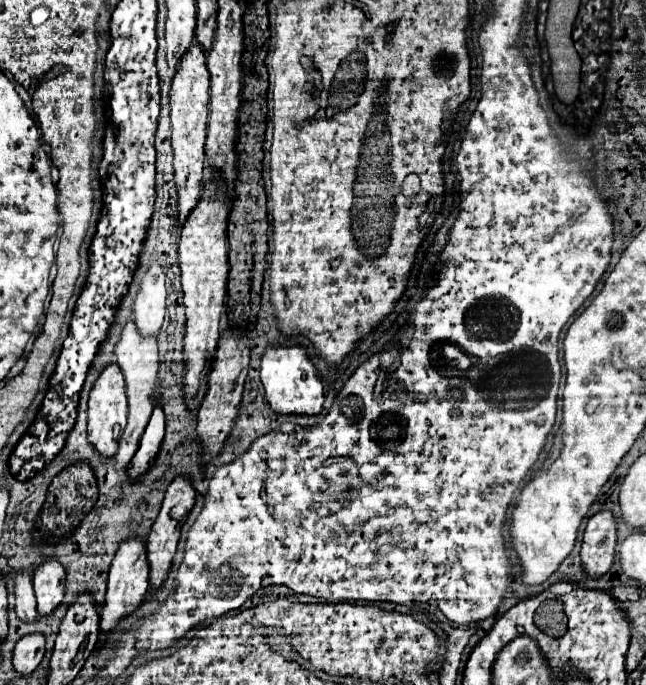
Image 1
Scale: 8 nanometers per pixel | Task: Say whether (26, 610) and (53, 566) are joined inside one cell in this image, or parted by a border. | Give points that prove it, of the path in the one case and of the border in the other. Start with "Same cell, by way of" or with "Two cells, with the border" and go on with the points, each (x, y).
Two cells, with the border (32, 576), (32, 584), (34, 584), (34, 592), (37, 600), (38, 615)

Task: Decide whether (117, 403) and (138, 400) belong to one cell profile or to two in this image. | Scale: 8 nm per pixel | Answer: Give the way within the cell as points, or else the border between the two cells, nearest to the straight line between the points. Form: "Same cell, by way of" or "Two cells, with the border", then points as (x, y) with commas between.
Two cells, with the border (115, 363), (119, 365), (121, 373), (123, 373), (128, 401), (128, 421), (119, 439), (115, 458)

